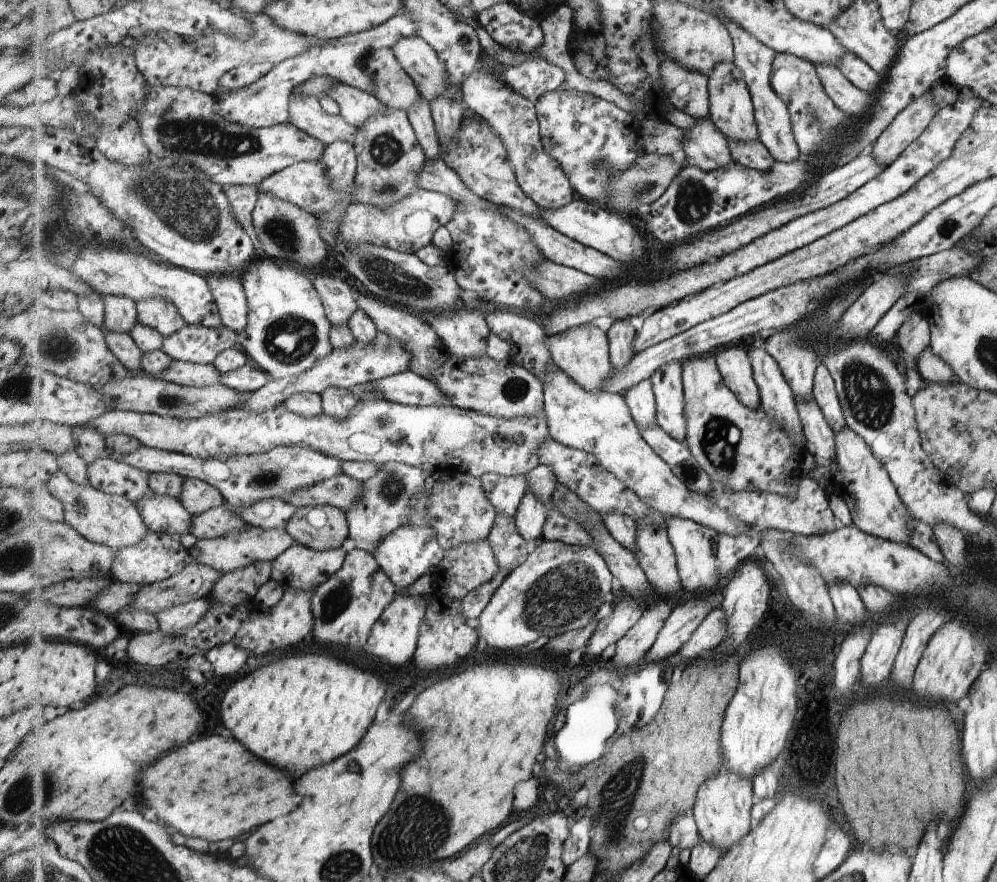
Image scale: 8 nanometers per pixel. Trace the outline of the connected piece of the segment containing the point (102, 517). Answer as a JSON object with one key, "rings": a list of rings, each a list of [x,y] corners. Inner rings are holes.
{"rings":[[[58,470],[51,477],[46,490],[64,504],[64,522],[92,543],[99,543],[116,550],[124,549],[143,541],[151,531],[137,504],[129,497],[107,494],[91,483],[84,485],[73,482],[73,479],[62,470]]]}

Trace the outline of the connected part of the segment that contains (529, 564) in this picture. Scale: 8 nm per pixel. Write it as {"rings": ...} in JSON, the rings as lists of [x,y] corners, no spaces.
{"rings":[[[541,539],[501,583],[475,626],[485,637],[487,646],[503,652],[516,651],[541,636],[553,638],[585,628],[601,604],[610,599],[611,584],[612,570],[595,548]]]}

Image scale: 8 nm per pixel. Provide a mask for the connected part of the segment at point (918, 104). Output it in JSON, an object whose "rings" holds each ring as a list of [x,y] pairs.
{"rings":[[[929,90],[896,114],[870,149],[879,166],[889,166],[927,128],[938,112]]]}

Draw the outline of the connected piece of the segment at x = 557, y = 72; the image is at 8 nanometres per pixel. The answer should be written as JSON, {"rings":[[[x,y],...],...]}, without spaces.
{"rings":[[[499,2],[491,8],[483,8],[475,16],[476,22],[503,49],[500,78],[510,88],[519,91],[527,99],[535,103],[545,92],[557,90],[567,74],[559,65],[548,61],[540,54],[540,46],[544,43],[544,30],[533,16],[526,16],[510,2]]]}

